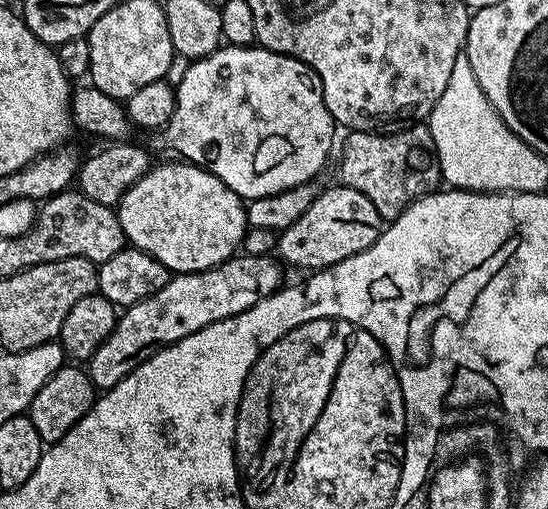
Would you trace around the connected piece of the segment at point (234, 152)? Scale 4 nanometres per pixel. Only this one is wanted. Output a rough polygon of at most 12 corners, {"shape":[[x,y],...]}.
{"shape":[[225,45],[176,80],[169,143],[246,201],[318,178],[306,63]]}

